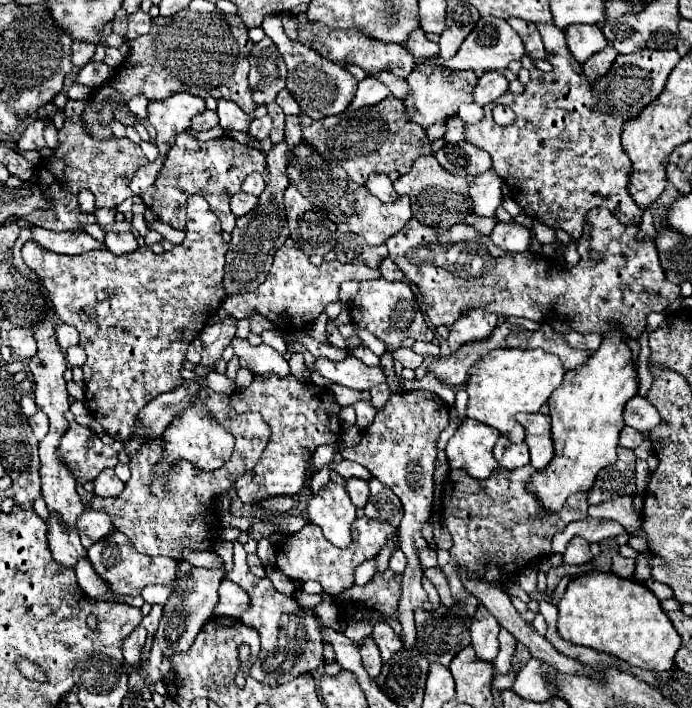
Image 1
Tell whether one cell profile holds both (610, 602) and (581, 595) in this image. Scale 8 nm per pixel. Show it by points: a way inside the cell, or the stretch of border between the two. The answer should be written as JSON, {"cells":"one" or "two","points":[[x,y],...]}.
{"cells":"one","points":[[595,592]]}

